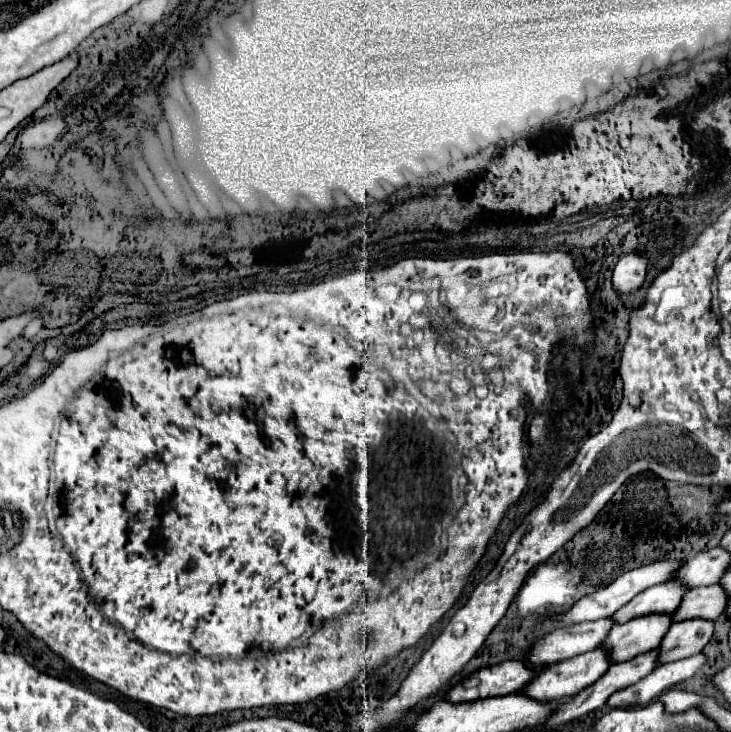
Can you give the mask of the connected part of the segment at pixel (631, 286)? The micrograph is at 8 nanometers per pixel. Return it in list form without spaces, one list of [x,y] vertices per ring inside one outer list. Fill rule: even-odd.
[[[637,253],[625,255],[613,271],[613,289],[617,291],[617,295],[629,297],[629,295],[637,293],[645,281],[645,271],[647,271],[645,257],[637,255]]]

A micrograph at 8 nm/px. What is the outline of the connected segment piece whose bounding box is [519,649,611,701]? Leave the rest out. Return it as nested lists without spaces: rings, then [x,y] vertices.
[[[595,649],[589,651],[585,655],[577,655],[573,659],[565,659],[557,665],[549,665],[543,667],[537,675],[537,679],[533,679],[533,683],[529,683],[529,687],[525,687],[525,691],[519,691],[523,695],[533,695],[533,699],[553,699],[553,701],[563,701],[569,695],[577,695],[581,689],[585,689],[587,685],[595,683],[607,669],[609,669],[611,661],[605,653],[605,649]]]

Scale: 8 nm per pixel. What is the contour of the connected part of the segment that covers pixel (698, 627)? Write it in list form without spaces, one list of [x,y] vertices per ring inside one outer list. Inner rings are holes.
[[[689,619],[673,623],[657,647],[657,665],[685,659],[703,651],[713,635],[713,621]]]

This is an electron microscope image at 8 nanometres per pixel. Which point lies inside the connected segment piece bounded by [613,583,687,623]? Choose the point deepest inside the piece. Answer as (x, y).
(663, 598)

